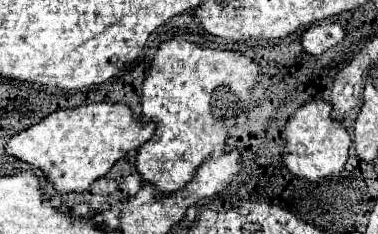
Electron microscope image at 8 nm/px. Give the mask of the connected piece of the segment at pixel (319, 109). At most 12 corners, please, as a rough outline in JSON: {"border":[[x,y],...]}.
{"border":[[323,98],[285,124],[283,160],[308,182],[335,178],[352,141]]}

